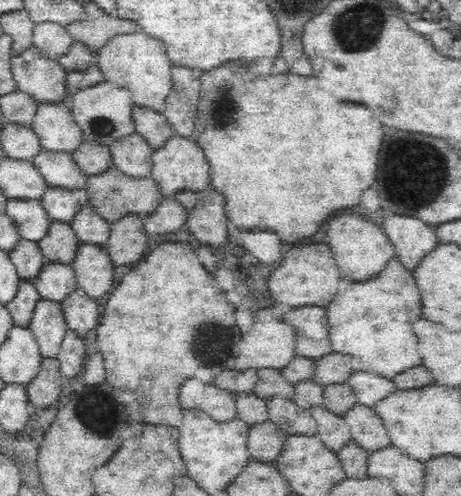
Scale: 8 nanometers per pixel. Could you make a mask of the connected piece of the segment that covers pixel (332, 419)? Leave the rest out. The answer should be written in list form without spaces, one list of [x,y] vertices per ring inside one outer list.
[[[322,404],[307,409],[317,425],[316,435],[325,448],[337,452],[341,446],[351,442],[351,433],[341,416],[332,414]]]

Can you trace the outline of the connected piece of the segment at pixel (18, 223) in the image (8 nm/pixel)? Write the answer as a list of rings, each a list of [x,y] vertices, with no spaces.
[[[7,199],[5,213],[10,217],[19,238],[39,241],[48,233],[51,220],[39,199]]]

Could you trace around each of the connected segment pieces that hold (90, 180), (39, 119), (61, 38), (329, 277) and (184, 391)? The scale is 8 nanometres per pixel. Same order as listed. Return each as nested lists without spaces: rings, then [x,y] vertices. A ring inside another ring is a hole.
[[[114,166],[105,168],[98,174],[85,177],[84,189],[87,193],[86,202],[90,203],[95,212],[109,223],[118,220],[126,213],[146,215],[152,212],[156,208],[158,196],[161,196],[154,179],[149,176],[131,177],[118,171]]]
[[[38,102],[29,127],[44,151],[68,153],[83,140],[70,109],[62,103]]]
[[[56,22],[36,23],[31,37],[31,44],[40,51],[40,55],[49,59],[62,56],[73,41],[65,26]]]
[[[316,244],[290,248],[284,254],[284,264],[280,264],[270,276],[272,278],[267,278],[267,287],[272,301],[276,304],[278,298],[278,303],[286,302],[291,307],[302,304],[326,306],[330,302],[330,294],[334,294],[334,286],[338,286],[338,266],[334,266],[334,254],[330,254],[330,246],[326,244],[322,244],[322,248]],[[314,286],[318,286],[318,290]]]
[[[186,380],[178,388],[178,406],[182,412],[198,409],[215,422],[229,422],[235,418],[235,393],[222,390],[214,385],[202,384],[198,380]]]

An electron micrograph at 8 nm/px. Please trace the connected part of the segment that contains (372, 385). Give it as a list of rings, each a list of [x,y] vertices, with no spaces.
[[[356,368],[346,378],[345,383],[352,389],[356,403],[367,407],[372,407],[374,402],[394,390],[391,379]]]

